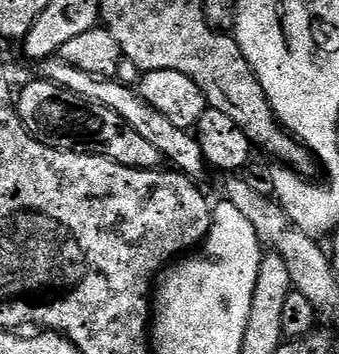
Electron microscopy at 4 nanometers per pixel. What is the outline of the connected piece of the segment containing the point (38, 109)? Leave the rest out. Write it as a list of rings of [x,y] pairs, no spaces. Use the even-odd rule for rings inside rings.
[[[37,80],[17,90],[16,108],[24,127],[40,143],[65,153],[93,153],[95,157],[107,157],[133,169],[156,169],[163,164],[160,151],[132,131],[132,127],[128,127],[116,111],[93,105],[91,101],[69,93],[48,80]]]

